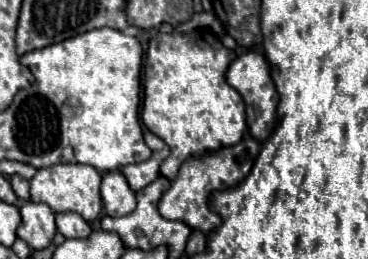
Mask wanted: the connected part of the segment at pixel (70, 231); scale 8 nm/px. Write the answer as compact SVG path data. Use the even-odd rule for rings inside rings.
M59 213L57 231L63 233L65 237L73 237L73 239L87 239L93 233L93 229L87 225L87 221L83 221L75 213Z

